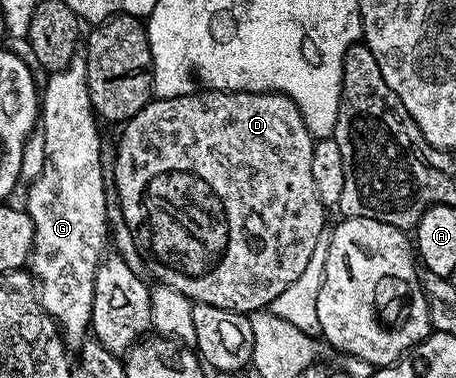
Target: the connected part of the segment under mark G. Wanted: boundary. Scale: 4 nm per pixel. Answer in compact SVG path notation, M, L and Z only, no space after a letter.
M78 57L72 59L62 71L52 72L48 76L49 79L44 80L43 96L41 100L41 110L39 112L39 128L43 131L46 137L46 161L45 168L37 179L32 180L28 184L27 192L29 196L28 213L33 222L35 229L35 237L33 238L33 254L31 256L31 275L35 280L36 286L39 288L39 302L41 308L54 319L61 328L61 334L66 344L81 345L86 342L87 332L90 330L93 322L93 298L95 297L95 273L97 266L100 265L105 251L105 238L109 235L109 215L105 212L105 179L107 183L107 171L101 168L101 135L97 132L97 123L99 124L98 116L91 105L91 97L87 89L87 69L85 68L84 58Z

